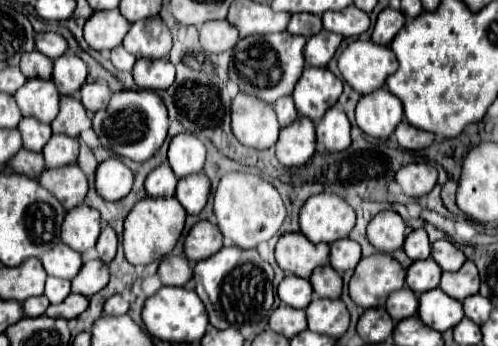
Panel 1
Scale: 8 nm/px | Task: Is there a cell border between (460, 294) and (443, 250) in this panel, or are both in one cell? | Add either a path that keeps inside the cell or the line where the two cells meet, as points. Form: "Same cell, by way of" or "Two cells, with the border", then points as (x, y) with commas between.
Two cells, with the border (443, 271), (456, 272), (458, 271), (458, 269), (460, 269), (460, 267), (462, 267), (462, 265), (468, 259)

